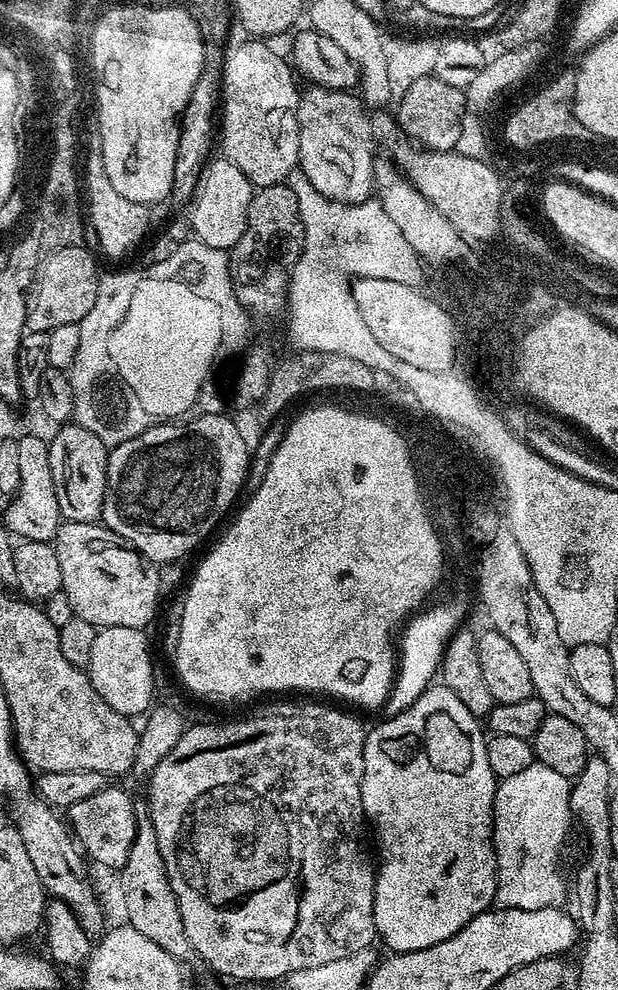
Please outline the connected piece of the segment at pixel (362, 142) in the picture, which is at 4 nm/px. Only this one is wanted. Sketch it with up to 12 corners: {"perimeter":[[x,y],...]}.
{"perimeter":[[311,85],[298,110],[299,169],[318,193],[369,199],[372,114]]}

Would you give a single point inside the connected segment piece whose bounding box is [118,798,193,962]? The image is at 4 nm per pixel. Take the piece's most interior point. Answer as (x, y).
(149, 901)

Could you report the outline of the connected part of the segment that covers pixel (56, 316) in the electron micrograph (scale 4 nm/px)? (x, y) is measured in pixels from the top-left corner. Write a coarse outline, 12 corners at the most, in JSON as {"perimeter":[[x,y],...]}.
{"perimeter":[[81,245],[36,267],[24,327],[53,332],[94,310],[101,269]]}

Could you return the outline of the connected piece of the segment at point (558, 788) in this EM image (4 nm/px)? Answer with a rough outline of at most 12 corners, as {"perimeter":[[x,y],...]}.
{"perimeter":[[540,761],[497,783],[501,908],[564,901],[571,779]]}

